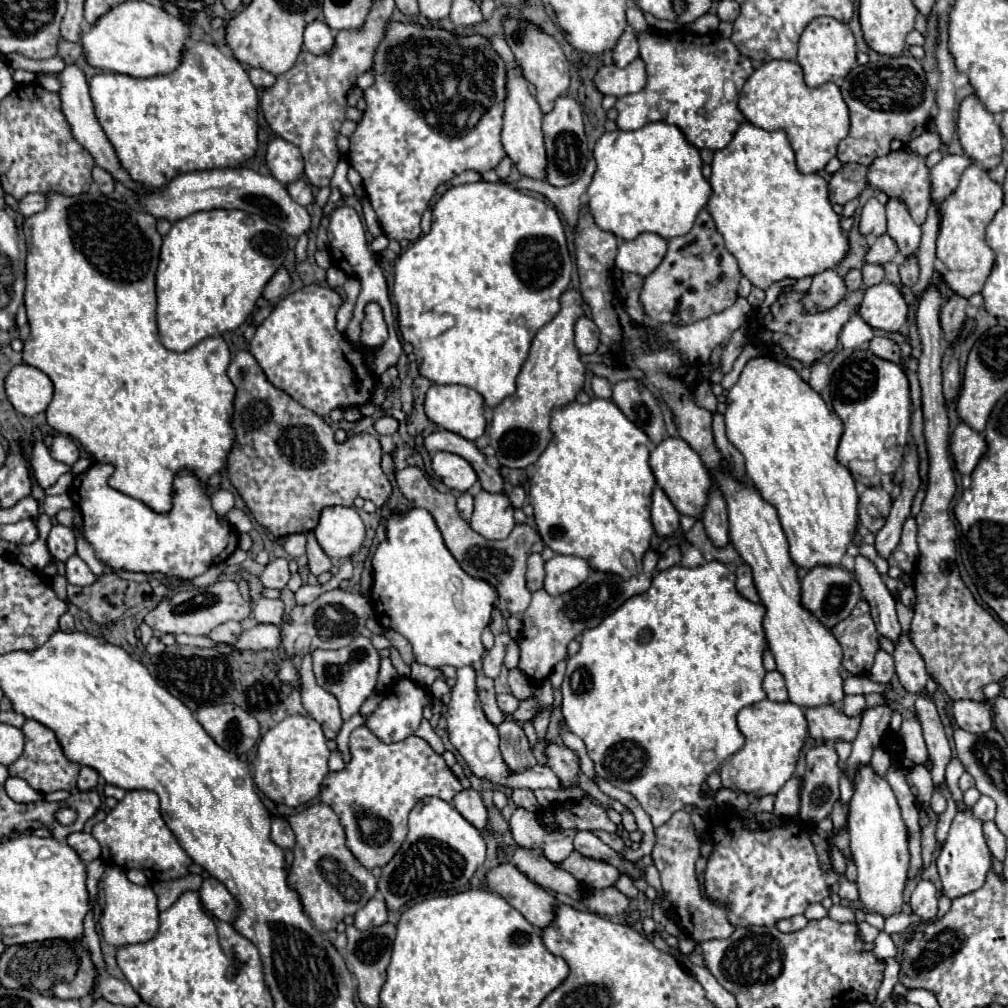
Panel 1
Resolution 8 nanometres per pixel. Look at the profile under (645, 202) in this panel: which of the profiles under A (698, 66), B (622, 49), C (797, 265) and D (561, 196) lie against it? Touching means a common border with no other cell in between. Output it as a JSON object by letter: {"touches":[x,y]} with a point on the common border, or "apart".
{"A":{"touches":[665,123]},"B":"apart","C":{"touches":[711,193]},"D":{"touches":[593,174]}}

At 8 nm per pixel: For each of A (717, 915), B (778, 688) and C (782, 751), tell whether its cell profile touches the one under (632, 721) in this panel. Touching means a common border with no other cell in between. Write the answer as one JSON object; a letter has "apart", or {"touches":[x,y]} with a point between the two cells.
{"A":{"touches":[669,818]},"B":{"touches":[762,685]},"C":{"touches":[740,731]}}

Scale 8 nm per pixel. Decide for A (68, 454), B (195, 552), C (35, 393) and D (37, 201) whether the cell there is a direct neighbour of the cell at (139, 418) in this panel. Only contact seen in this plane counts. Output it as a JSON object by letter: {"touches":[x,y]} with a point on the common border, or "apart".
{"A":{"touches":[66,435]},"B":{"touches":[140,499]},"C":{"touches":[47,377]},"D":{"touches":[42,209]}}

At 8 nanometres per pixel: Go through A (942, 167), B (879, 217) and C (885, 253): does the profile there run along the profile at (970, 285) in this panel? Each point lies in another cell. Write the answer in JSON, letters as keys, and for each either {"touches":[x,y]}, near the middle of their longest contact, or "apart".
{"A":{"touches":[957,183]},"B":"apart","C":"apart"}

